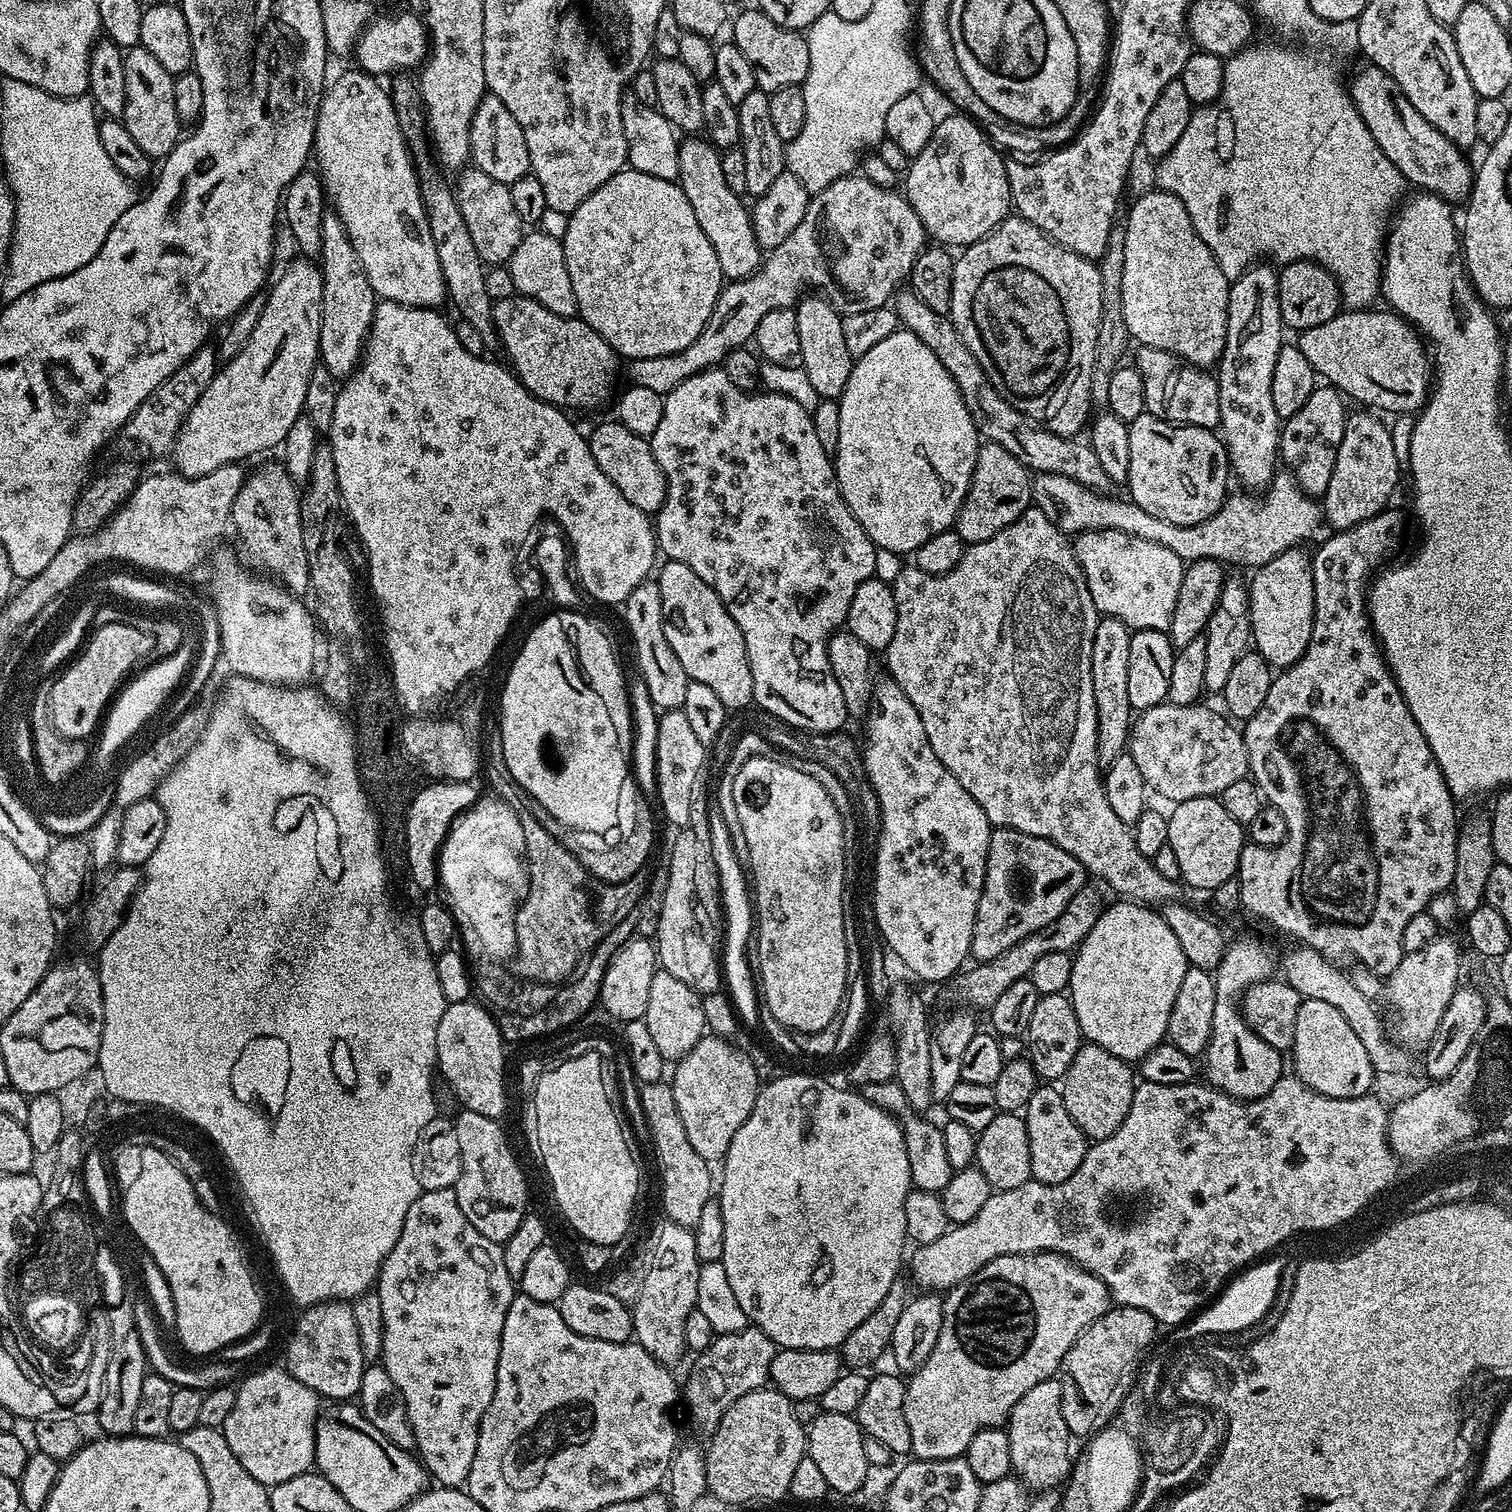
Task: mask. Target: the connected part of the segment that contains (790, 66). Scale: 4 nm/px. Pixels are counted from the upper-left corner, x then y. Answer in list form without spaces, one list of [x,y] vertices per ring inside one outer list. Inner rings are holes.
[[[755,6],[742,9],[737,16],[735,13],[730,20],[730,32],[731,28],[731,43],[736,44],[738,50],[746,54],[750,66],[754,66],[757,88],[771,94],[782,86],[803,85],[810,70],[810,50],[807,39],[799,31],[783,28]]]

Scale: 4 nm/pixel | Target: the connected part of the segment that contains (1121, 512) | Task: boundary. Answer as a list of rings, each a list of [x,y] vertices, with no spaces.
[[[1287,470],[1277,471],[1276,475],[1272,477],[1272,483],[1267,485],[1265,494],[1261,500],[1255,500],[1252,496],[1235,496],[1229,495],[1224,501],[1224,505],[1215,512],[1210,518],[1206,518],[1206,522],[1198,522],[1194,526],[1178,526],[1174,522],[1166,522],[1166,518],[1158,518],[1154,514],[1150,514],[1147,510],[1142,510],[1142,506],[1138,506],[1131,498],[1123,498],[1124,500],[1115,500],[1112,496],[1104,496],[1108,494],[1101,494],[1099,491],[1085,487],[1084,484],[1074,482],[1070,478],[1066,478],[1062,474],[1050,474],[1049,472],[1039,473],[1032,482],[1032,504],[1042,510],[1042,514],[1046,514],[1046,518],[1050,518],[1050,522],[1054,522],[1054,526],[1058,526],[1060,531],[1065,534],[1079,534],[1081,532],[1093,532],[1094,530],[1122,530],[1122,534],[1134,534],[1134,538],[1146,538],[1146,542],[1158,542],[1158,546],[1166,546],[1166,550],[1174,550],[1174,554],[1178,554],[1178,558],[1185,562],[1194,560],[1219,560],[1225,566],[1231,564],[1241,564],[1244,568],[1255,570],[1261,568],[1266,562],[1270,562],[1274,558],[1278,558],[1278,554],[1282,554],[1291,548],[1300,548],[1303,545],[1303,540],[1308,540],[1316,531],[1319,530],[1320,524],[1322,528],[1322,508],[1313,497],[1307,496],[1298,485],[1296,479],[1292,477],[1292,473]]]

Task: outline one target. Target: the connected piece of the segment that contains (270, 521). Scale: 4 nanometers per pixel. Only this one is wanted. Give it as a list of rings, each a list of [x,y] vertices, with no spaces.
[[[283,463],[264,464],[253,476],[251,473],[245,479],[234,498],[230,517],[231,527],[236,527],[241,550],[261,568],[261,573],[267,574],[275,583],[293,594],[309,591],[306,542],[300,521],[300,497],[297,483],[288,476]]]

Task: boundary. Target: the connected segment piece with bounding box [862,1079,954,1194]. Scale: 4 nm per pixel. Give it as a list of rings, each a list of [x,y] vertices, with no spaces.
[[[895,1079],[886,1082],[874,1082],[863,1085],[862,1094],[866,1102],[878,1106],[884,1112],[889,1112],[900,1122],[900,1129],[906,1142],[906,1156],[910,1158],[910,1174],[913,1185],[922,1192],[941,1193],[950,1182],[954,1169],[950,1166],[949,1159],[946,1158],[946,1146],[942,1143],[942,1134],[937,1125],[932,1125],[927,1115],[915,1112],[906,1102],[906,1094],[902,1094],[902,1086],[896,1084]]]

